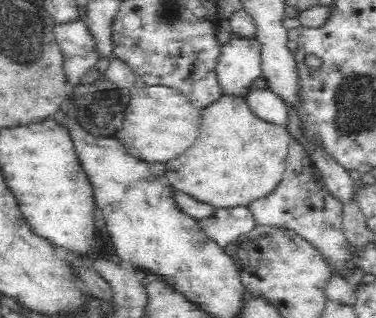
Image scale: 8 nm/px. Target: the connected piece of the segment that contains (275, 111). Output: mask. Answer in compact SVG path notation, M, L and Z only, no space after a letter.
M268 86L260 89L252 87L244 96L256 117L287 127L287 103L272 88Z

